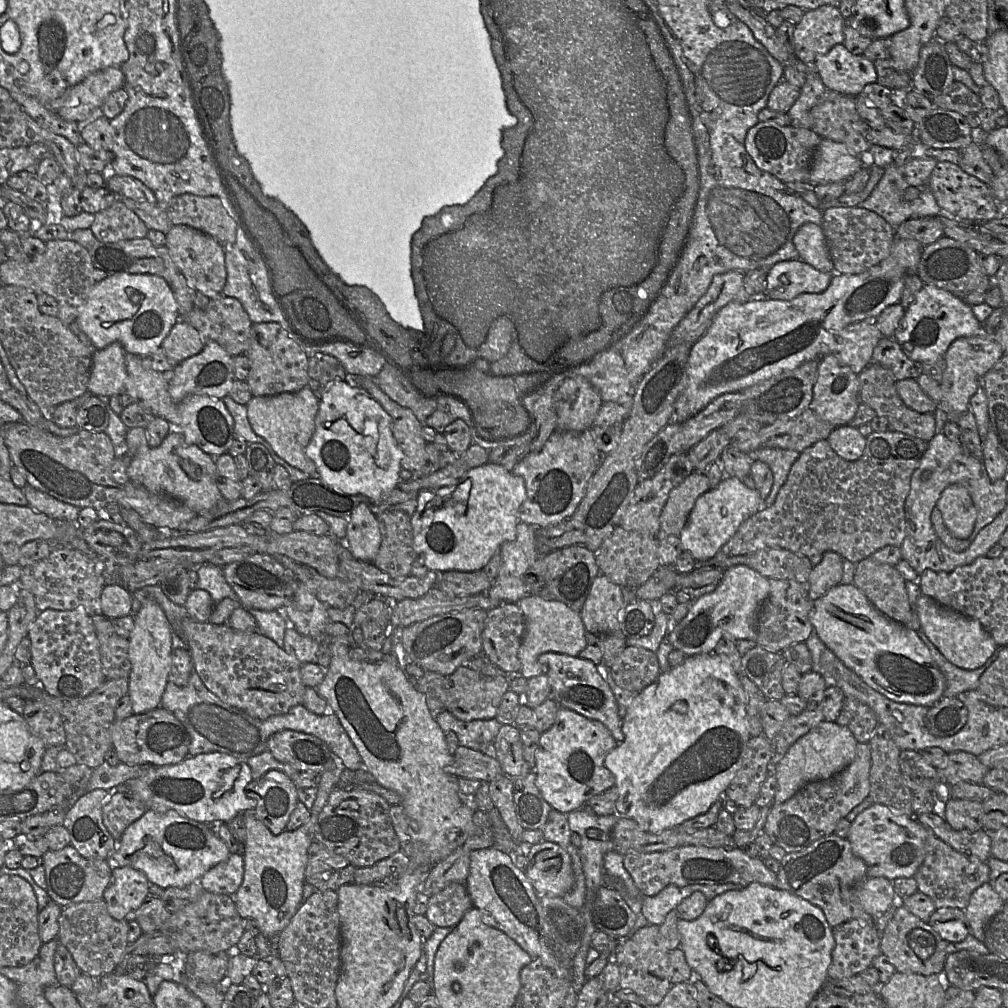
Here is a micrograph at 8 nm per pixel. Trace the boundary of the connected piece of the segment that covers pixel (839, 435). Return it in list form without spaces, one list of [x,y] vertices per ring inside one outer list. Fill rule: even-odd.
[[[850,425],[833,428],[826,440],[836,453],[847,461],[858,460],[866,444],[866,437],[857,427]]]

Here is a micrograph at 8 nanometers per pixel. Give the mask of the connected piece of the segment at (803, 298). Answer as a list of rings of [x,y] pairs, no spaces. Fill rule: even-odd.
[[[895,236],[892,244],[890,255],[878,265],[870,268],[861,274],[840,275],[834,274],[828,288],[817,294],[801,294],[789,301],[773,300],[773,299],[749,299],[745,302],[732,302],[724,306],[714,317],[710,327],[705,334],[692,344],[689,358],[687,362],[687,377],[686,383],[680,391],[677,399],[674,402],[671,415],[671,423],[683,423],[691,417],[697,415],[707,404],[713,401],[716,397],[720,397],[727,393],[742,392],[743,390],[756,385],[762,381],[768,380],[785,371],[793,370],[803,363],[826,356],[834,351],[834,335],[841,331],[846,326],[859,321],[874,320],[881,312],[889,306],[900,303],[903,289],[904,278],[907,273],[915,273],[921,260],[923,245],[916,240],[901,239]]]

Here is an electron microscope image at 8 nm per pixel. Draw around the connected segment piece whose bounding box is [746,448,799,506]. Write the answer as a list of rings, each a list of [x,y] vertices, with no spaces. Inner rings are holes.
[[[760,448],[746,454],[753,460],[766,463],[772,471],[772,489],[767,498],[764,499],[765,504],[770,506],[787,480],[792,465],[799,457],[799,452],[781,448]]]

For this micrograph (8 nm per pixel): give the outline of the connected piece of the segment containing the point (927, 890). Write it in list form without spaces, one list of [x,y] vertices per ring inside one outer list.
[[[928,832],[925,858],[914,875],[918,892],[929,896],[937,908],[965,909],[973,892],[984,883],[990,882],[987,862],[957,852],[932,832]]]

